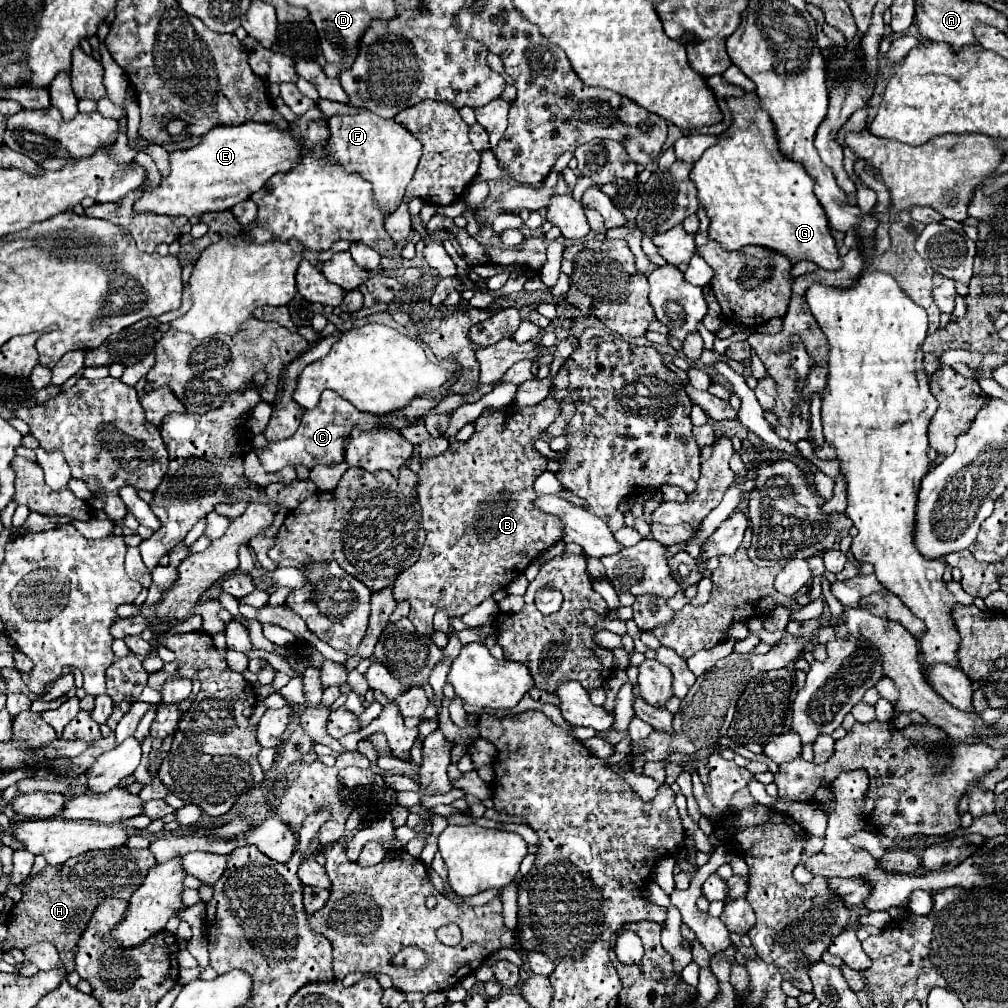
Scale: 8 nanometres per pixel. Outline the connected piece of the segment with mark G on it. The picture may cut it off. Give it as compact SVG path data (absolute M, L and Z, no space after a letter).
M758 96L730 98L728 106L734 114L732 126L716 146L710 146L698 158L690 174L710 220L710 238L724 250L740 250L742 246L756 244L784 254L792 264L808 260L824 270L840 270L842 260L824 208L812 192L814 180L804 166L780 152L772 118L760 108Z

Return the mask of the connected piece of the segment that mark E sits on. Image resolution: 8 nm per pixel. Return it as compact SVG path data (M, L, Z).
M246 122L240 126L216 126L204 134L198 146L170 154L170 174L160 180L158 188L144 192L134 204L134 210L186 218L214 210L228 210L248 200L274 174L290 172L300 158L300 138L294 138L290 132L284 132L274 124Z

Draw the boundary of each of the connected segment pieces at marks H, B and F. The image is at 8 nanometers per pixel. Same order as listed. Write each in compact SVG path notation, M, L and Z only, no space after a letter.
M120 846L116 850L100 850L80 854L64 866L46 866L34 876L22 894L22 900L8 912L8 936L4 952L12 948L28 948L36 942L50 942L60 952L58 966L68 974L74 972L74 948L84 934L94 910L104 898L128 900L144 882L148 870L156 864L152 852L130 850Z
M546 396L540 404L524 410L514 408L514 404L504 410L486 408L476 420L474 436L468 442L450 442L444 454L420 462L418 502L422 506L426 542L416 564L404 570L394 582L394 600L406 600L410 604L408 618L416 626L418 634L432 636L432 616L436 610L446 610L450 618L464 616L486 598L494 596L494 592L514 582L532 564L532 560L562 540L562 520L534 506L534 500L538 498L534 492L534 480L546 472L548 464L548 458L534 448L534 440L540 438L558 414L560 406L554 396Z
M360 108L358 114L352 116L332 116L330 122L330 158L344 166L346 172L358 174L364 180L372 182L372 196L376 206L382 210L384 216L390 216L402 202L404 190L414 176L418 166L422 146L420 142L394 120L384 120L370 110Z

